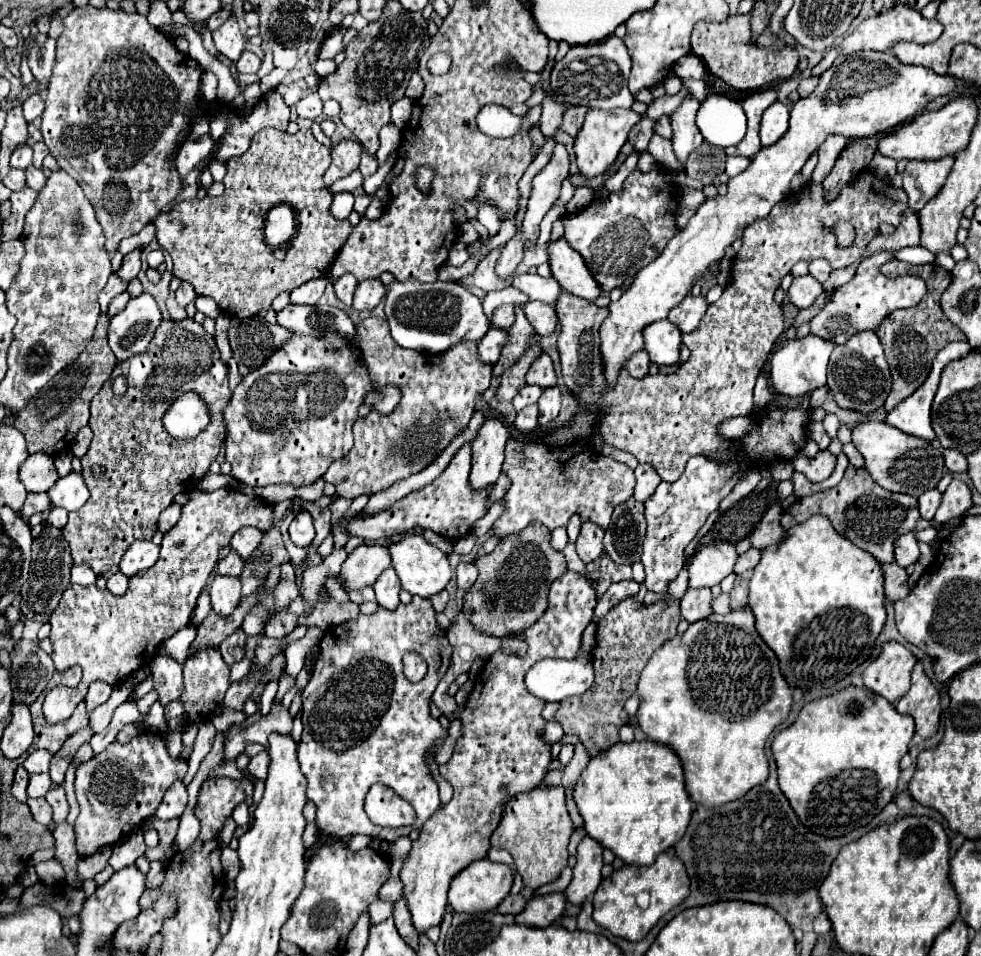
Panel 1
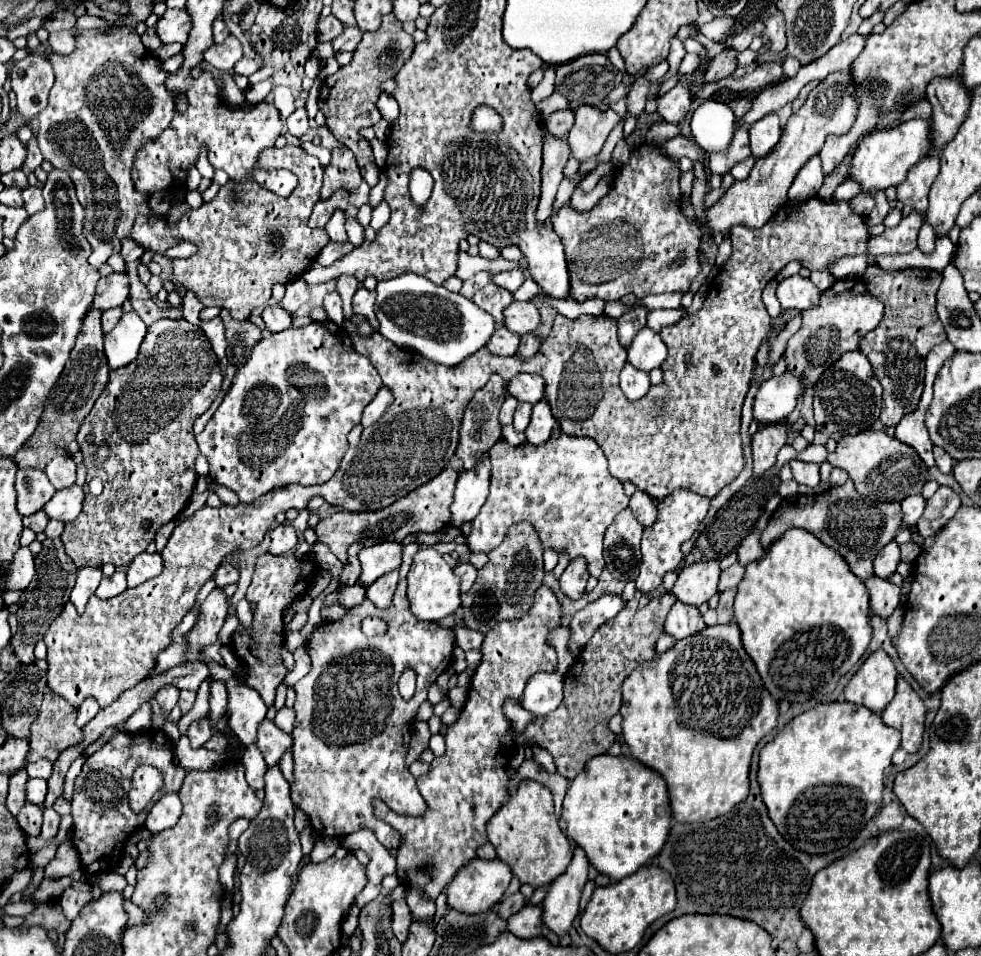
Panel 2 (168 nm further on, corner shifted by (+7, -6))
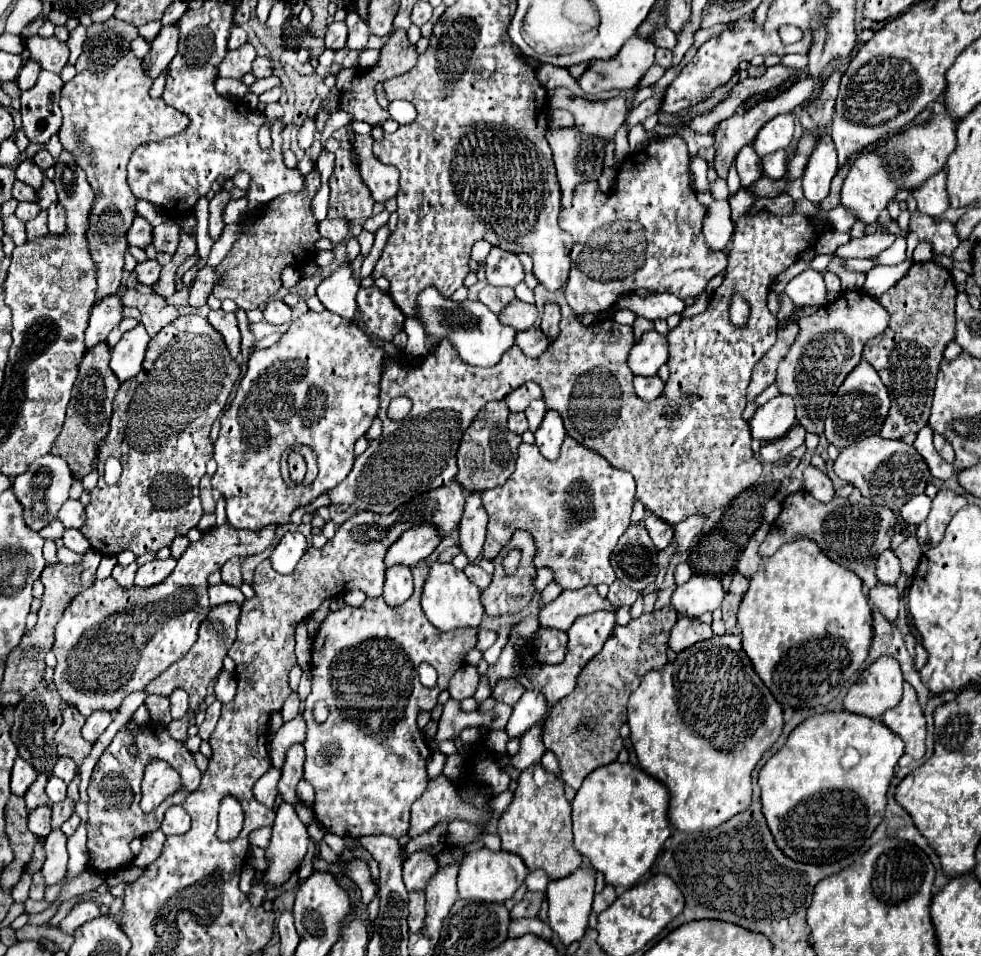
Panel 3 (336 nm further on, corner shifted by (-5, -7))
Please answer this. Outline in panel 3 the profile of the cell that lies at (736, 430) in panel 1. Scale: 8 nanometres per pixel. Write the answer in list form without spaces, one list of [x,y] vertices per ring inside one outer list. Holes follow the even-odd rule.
[[[807,466],[803,470],[803,488],[807,492],[811,492],[811,496],[815,496],[821,502],[829,502],[835,496],[835,490],[833,490],[829,476],[825,472],[817,470],[815,466]]]

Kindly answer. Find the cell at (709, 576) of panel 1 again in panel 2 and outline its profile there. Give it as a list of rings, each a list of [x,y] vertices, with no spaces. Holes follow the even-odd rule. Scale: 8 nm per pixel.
[[[719,559],[693,563],[679,573],[673,593],[679,601],[699,607],[701,603],[709,601],[717,593],[719,573],[721,573]]]

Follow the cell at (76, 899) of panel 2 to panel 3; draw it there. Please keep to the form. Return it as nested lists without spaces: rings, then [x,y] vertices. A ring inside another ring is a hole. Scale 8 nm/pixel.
[[[95,902],[77,904],[77,906],[61,920],[59,928],[61,928],[63,932],[67,932],[67,934],[73,934],[75,928],[79,928],[81,924],[85,924],[85,922],[97,918],[97,916],[101,916],[101,912],[99,912],[99,906],[97,906]]]

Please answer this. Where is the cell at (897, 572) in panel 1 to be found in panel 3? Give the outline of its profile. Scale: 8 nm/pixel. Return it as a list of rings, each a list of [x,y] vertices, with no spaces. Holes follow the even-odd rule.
[[[875,584],[869,590],[869,602],[889,620],[893,622],[897,618],[897,610],[899,610],[899,592],[895,586],[887,586],[887,584]]]

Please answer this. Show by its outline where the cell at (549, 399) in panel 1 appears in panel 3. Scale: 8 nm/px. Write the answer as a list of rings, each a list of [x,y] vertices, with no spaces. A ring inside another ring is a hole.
[[[549,410],[535,432],[535,444],[547,460],[555,460],[561,452],[561,444],[565,438],[565,428],[559,412]]]

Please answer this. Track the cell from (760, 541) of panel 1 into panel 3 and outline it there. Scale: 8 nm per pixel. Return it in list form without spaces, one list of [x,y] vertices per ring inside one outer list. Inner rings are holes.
[[[751,538],[751,540],[747,542],[747,548],[743,550],[743,554],[741,554],[739,560],[737,560],[737,572],[739,572],[741,576],[751,578],[751,576],[757,572],[759,562],[761,562],[761,556],[757,554],[757,550],[759,550],[759,542]]]

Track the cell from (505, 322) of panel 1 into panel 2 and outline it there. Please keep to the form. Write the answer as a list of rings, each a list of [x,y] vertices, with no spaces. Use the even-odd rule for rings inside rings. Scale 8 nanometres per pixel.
[[[487,285],[473,295],[473,303],[479,305],[483,311],[487,311],[497,325],[503,325],[503,319],[505,319],[503,311],[505,307],[509,307],[511,301],[513,301],[513,295],[497,285]]]

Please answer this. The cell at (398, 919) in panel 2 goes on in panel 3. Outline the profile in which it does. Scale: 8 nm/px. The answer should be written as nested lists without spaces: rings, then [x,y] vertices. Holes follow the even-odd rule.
[[[413,890],[409,892],[409,930],[417,932],[423,928],[423,920],[425,920],[425,894],[421,890]]]

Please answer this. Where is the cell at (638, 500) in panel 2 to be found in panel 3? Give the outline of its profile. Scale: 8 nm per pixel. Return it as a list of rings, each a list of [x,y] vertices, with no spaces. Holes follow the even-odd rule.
[[[649,512],[645,514],[643,524],[645,524],[645,528],[647,528],[653,544],[659,550],[665,550],[671,544],[671,540],[673,540],[673,526],[669,526],[667,522],[663,522],[661,518],[657,518],[657,516],[649,514]]]

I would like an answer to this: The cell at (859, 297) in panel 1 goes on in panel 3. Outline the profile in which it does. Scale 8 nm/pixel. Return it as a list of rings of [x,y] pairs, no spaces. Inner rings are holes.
[[[843,292],[833,304],[821,306],[815,314],[799,318],[799,336],[785,360],[777,366],[775,384],[781,394],[793,396],[797,422],[817,436],[823,434],[827,408],[847,374],[861,362],[865,342],[881,334],[889,324],[889,312],[867,292]]]

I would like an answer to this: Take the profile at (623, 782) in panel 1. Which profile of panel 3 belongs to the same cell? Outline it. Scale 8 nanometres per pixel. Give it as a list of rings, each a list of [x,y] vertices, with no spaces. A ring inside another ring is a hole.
[[[613,762],[605,768],[597,768],[597,772],[591,772],[579,792],[575,794],[573,802],[573,836],[575,836],[575,848],[581,856],[589,860],[589,864],[603,872],[605,884],[609,886],[623,886],[631,888],[637,884],[653,866],[657,854],[661,852],[665,840],[671,836],[669,820],[667,820],[667,790],[657,780],[653,780],[647,772],[641,768],[635,768],[631,764]]]

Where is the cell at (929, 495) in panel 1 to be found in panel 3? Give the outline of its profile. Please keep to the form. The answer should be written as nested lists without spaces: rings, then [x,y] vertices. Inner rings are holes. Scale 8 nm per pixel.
[[[919,494],[919,496],[911,498],[911,500],[901,508],[899,514],[901,514],[901,518],[903,518],[905,524],[917,526],[917,524],[921,524],[921,522],[927,518],[929,510],[931,510],[931,498],[925,496],[925,494]]]

